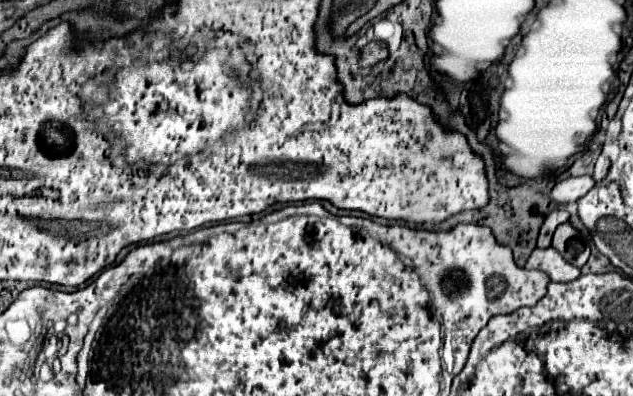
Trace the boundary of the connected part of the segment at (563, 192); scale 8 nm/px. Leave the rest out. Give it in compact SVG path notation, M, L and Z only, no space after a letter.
M585 174L579 178L567 178L555 184L555 188L551 190L551 198L557 200L559 204L575 202L581 196L585 196L593 186L595 186L595 180L591 178L591 174Z

